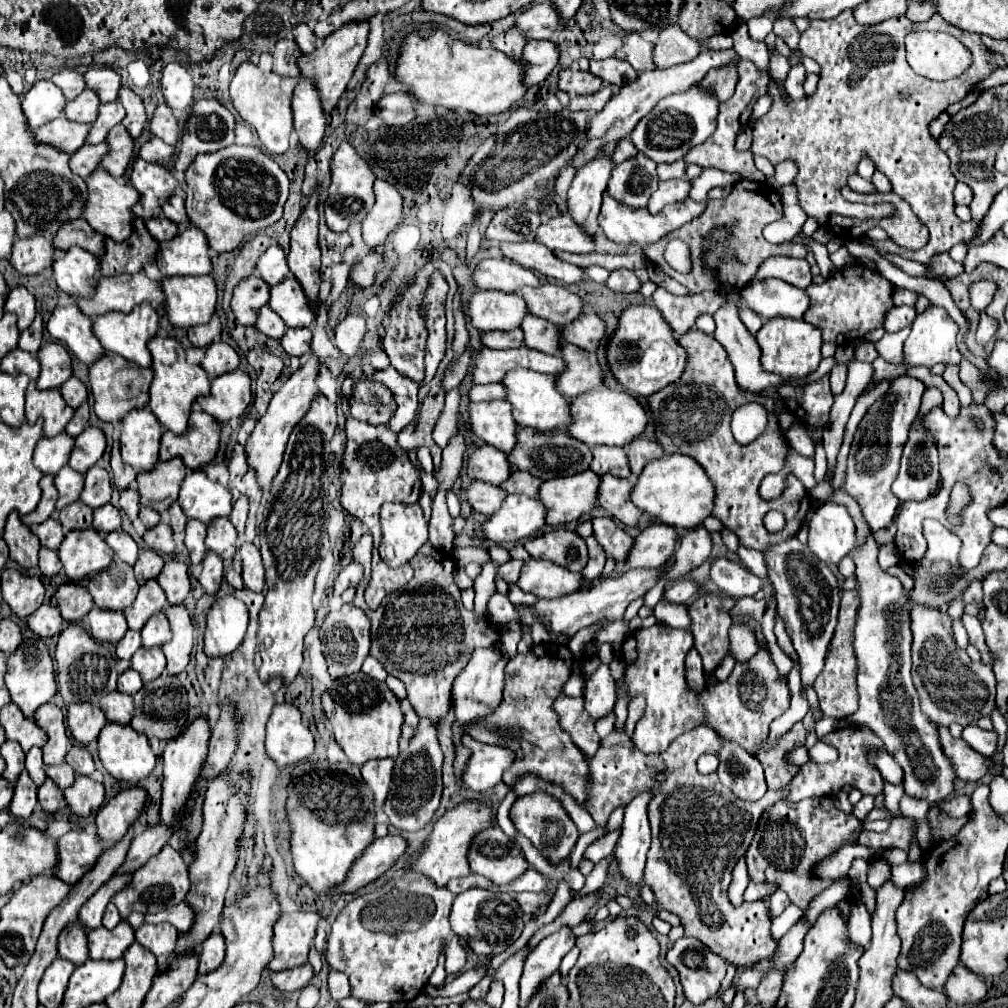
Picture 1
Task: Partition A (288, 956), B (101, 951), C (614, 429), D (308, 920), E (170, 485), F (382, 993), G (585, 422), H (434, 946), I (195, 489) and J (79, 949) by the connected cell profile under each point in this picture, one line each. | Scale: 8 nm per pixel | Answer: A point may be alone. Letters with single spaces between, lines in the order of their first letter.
A D
B
C G
E
F H
I
J

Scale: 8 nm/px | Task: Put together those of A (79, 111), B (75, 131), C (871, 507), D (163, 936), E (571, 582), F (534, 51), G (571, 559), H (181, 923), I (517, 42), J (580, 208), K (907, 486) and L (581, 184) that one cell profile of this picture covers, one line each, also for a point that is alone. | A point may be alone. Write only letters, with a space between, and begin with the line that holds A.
A
B
C
D
E
F
G
H
I
J L
K

